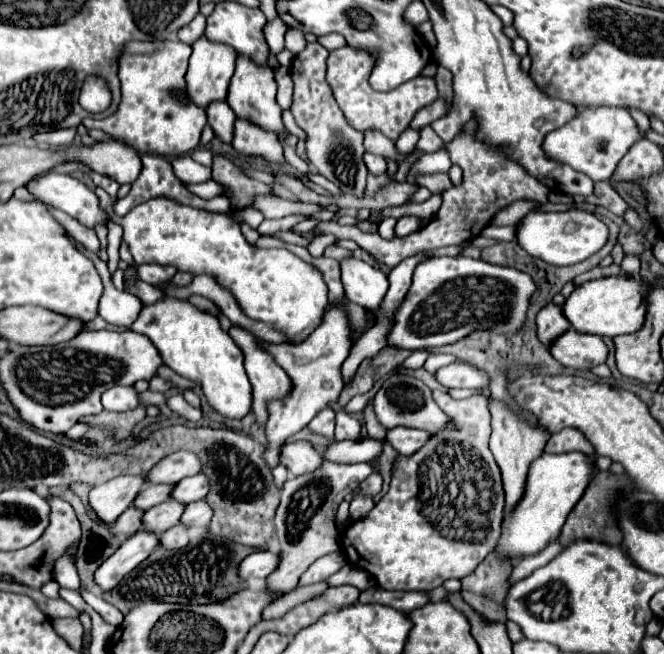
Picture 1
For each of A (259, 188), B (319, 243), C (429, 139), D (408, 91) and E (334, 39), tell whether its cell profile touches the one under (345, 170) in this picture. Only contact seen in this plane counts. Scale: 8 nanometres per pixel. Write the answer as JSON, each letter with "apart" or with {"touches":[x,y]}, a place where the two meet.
{"A":"apart","B":"apart","C":"apart","D":{"touches":[336,100]},"E":{"touches":[323,45]}}

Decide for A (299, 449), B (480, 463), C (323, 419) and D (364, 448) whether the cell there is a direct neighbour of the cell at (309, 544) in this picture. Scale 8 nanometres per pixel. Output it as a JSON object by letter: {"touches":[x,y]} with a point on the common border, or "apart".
{"A":{"touches":[309,471]},"B":{"touches":[340,540]},"C":"apart","D":{"touches":[345,462]}}

